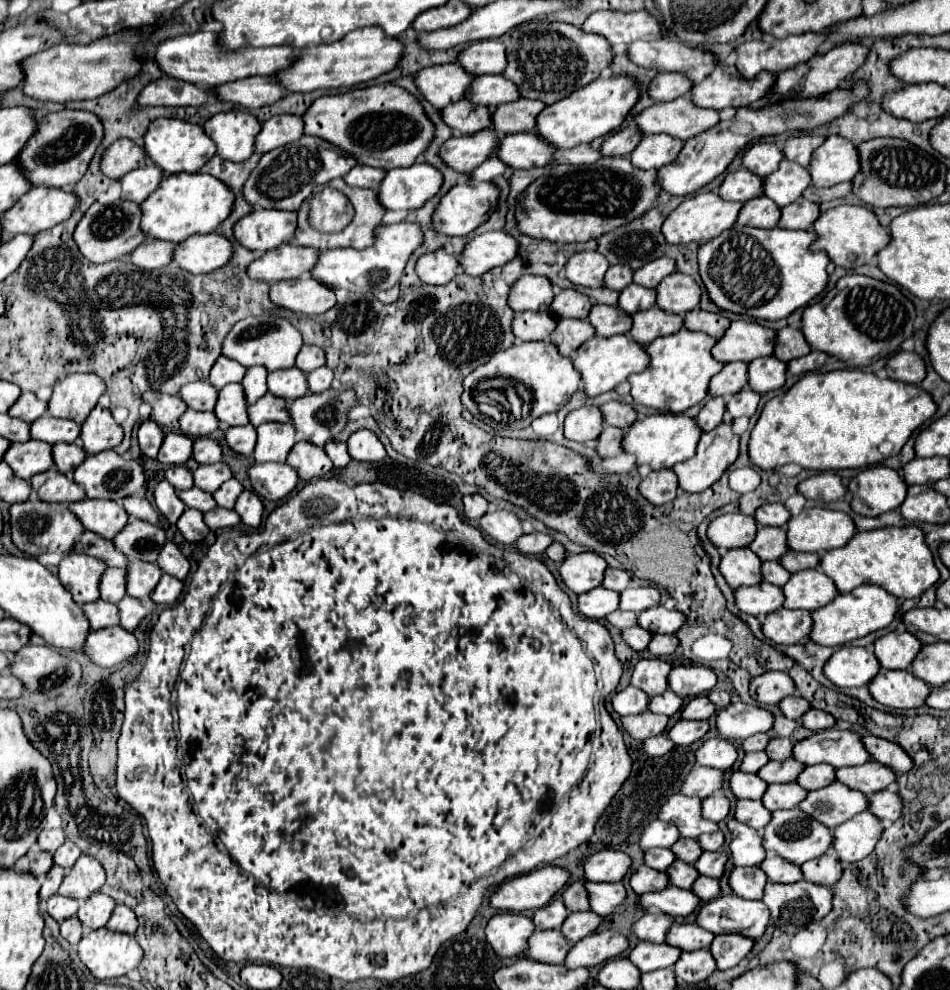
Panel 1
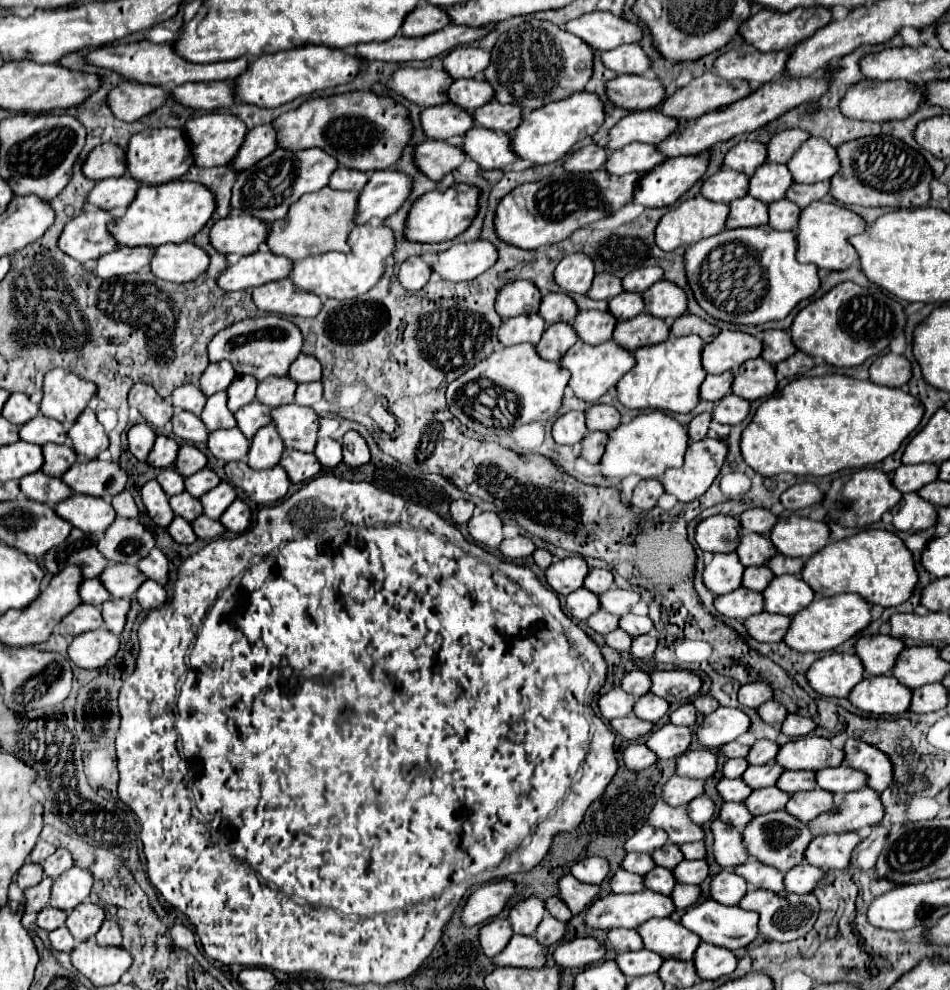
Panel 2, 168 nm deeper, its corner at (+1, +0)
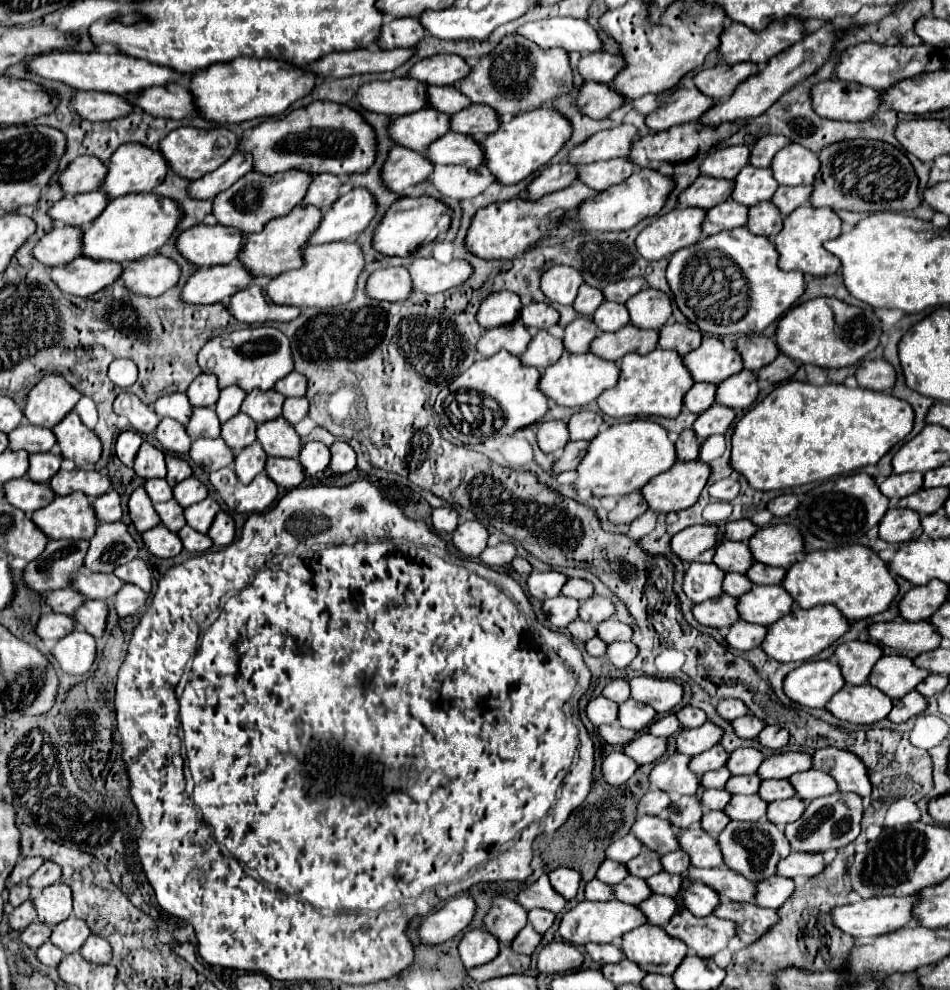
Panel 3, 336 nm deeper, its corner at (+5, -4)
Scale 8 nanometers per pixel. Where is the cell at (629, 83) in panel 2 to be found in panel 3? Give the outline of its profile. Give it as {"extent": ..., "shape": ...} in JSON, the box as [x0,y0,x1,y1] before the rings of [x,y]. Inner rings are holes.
{"extent":[577,82,627,120],"shape":[[[585,82],[577,98],[579,110],[595,120],[607,118],[623,104],[627,104],[627,98],[623,98],[617,90],[613,90],[613,86],[599,84],[599,82]]]}

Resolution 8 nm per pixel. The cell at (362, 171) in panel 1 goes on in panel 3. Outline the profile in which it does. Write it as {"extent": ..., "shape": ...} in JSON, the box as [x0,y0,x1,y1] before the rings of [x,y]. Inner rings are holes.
{"extent":[303,174,345,212],"shape":[[[317,174],[317,176],[313,176],[313,182],[309,186],[309,192],[307,192],[303,204],[313,204],[313,206],[321,208],[323,212],[329,210],[337,202],[343,184],[345,182],[335,174]]]}

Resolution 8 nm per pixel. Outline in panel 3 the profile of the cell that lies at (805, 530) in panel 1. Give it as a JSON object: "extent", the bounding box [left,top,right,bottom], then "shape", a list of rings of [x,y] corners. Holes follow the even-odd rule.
{"extent":[749,524,805,568],"shape":[[[773,524],[761,528],[749,540],[753,558],[767,566],[789,568],[805,552],[805,542],[801,532],[791,524]]]}

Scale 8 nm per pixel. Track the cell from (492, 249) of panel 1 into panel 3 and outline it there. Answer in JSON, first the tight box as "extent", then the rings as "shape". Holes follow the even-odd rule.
{"extent":[409,258,473,294],"shape":[[[415,258],[409,266],[409,274],[413,278],[413,290],[437,294],[467,282],[473,274],[473,266],[467,260],[451,260],[449,264],[443,264],[435,258]]]}

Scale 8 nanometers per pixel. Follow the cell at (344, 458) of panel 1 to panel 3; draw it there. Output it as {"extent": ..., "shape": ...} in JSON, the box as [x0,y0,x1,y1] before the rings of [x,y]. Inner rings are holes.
{"extent":[299,442,331,476],"shape":[[[305,442],[299,462],[305,470],[305,474],[315,476],[317,472],[323,472],[329,466],[331,460],[331,452],[323,442]]]}

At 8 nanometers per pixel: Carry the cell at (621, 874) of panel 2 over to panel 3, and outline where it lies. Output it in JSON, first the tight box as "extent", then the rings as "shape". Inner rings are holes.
{"extent":[585,878,613,900],"shape":[[[597,878],[591,880],[585,886],[585,900],[611,900],[613,898],[613,886],[607,886],[605,882],[599,882]]]}

